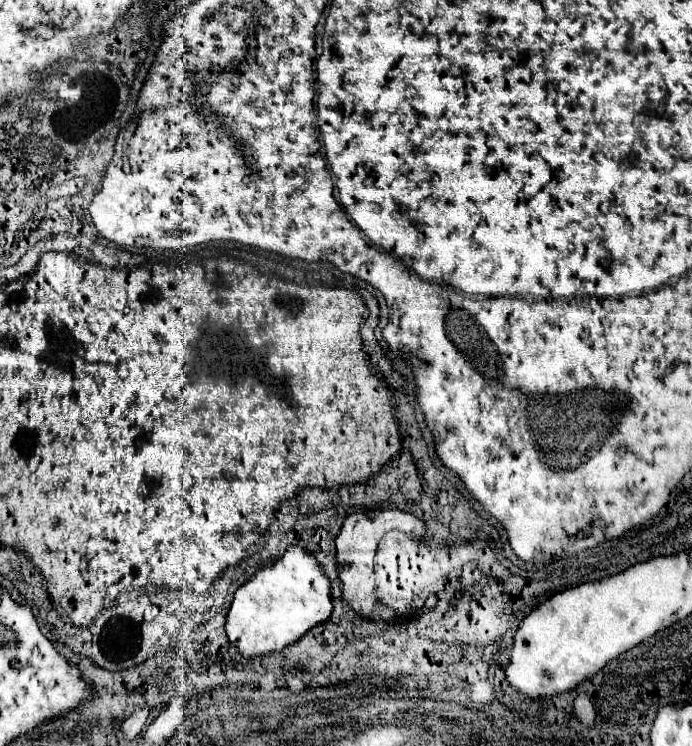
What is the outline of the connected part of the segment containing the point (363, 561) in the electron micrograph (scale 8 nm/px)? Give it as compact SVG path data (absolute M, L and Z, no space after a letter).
M374 509L374 511L352 513L344 521L340 535L336 537L336 559L340 565L338 575L344 585L344 599L354 607L358 615L364 615L370 619L382 619L382 621L392 619L392 609L384 605L374 591L374 553L382 535L390 529L400 529L414 537L426 535L426 523L420 517L400 509Z

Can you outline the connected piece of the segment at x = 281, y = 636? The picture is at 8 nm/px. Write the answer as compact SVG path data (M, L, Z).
M290 545L274 565L260 569L234 593L226 617L226 633L242 655L266 655L282 651L286 645L298 641L308 629L328 621L332 609L330 579L322 565L300 545Z

